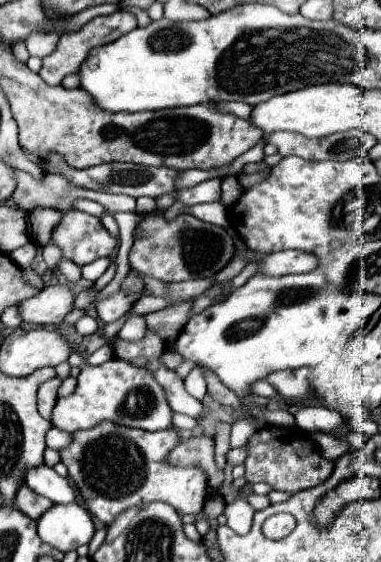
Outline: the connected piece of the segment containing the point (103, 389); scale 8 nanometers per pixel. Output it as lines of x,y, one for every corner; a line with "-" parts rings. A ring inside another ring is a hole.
111,358
105,364
99,366
85,366
81,374
77,376
77,388
67,398
59,398
53,408
53,426
77,432
77,430
89,430
95,428
97,422
115,422
119,426
127,428
139,428
139,430
165,430
171,428
173,410
167,402
167,396
163,394
163,388
151,372
145,368
137,368
129,362
123,362
119,358
-
145,392
151,394
151,402
145,404

